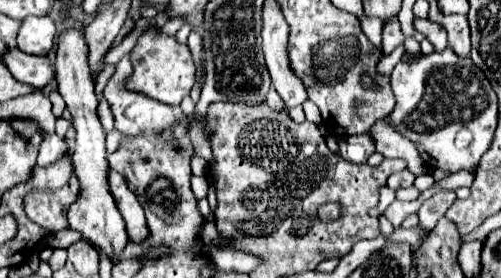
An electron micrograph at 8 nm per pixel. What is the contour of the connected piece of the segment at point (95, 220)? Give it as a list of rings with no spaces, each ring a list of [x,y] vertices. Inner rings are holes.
[[[65,29],[59,33],[57,39],[57,83],[59,83],[59,93],[67,103],[67,109],[71,111],[71,121],[77,133],[75,139],[75,151],[73,151],[73,165],[75,165],[75,175],[81,185],[77,201],[69,207],[69,225],[81,233],[83,239],[95,243],[101,253],[105,253],[109,259],[119,257],[119,253],[127,245],[127,231],[125,231],[125,221],[115,205],[115,199],[109,191],[109,161],[107,161],[107,151],[105,151],[105,131],[99,123],[97,117],[97,97],[93,93],[93,75],[89,69],[87,61],[87,43],[85,35],[81,29]]]

